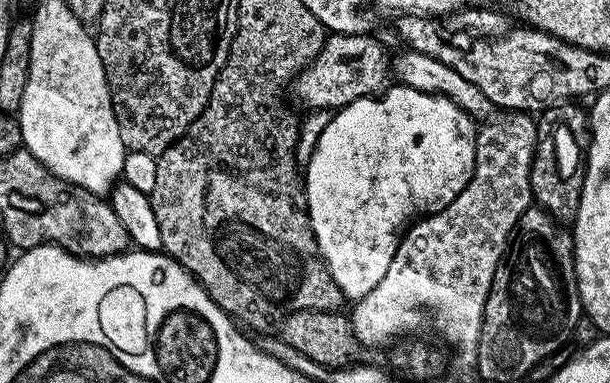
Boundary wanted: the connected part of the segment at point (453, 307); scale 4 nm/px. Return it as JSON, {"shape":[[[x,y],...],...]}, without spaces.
{"shape":[[[527,112],[499,117],[503,118],[492,117],[478,127],[475,171],[467,187],[445,208],[420,217],[400,237],[393,264],[381,284],[354,303],[355,311],[350,311],[349,317],[360,347],[387,346],[394,338],[417,329],[416,315],[421,309],[430,310],[432,324],[443,330],[461,357],[471,360],[479,353],[485,300],[493,276],[517,220],[533,206],[530,166],[538,138],[536,119]]]}

